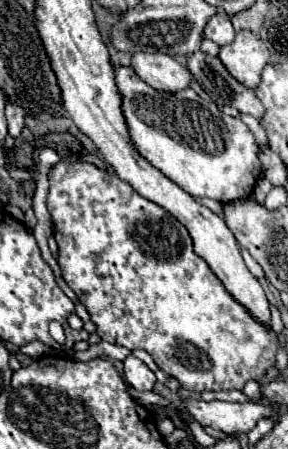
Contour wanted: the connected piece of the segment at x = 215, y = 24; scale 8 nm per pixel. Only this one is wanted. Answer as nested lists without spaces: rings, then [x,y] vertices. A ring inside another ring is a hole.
[[[228,16],[222,18],[212,18],[206,24],[204,28],[204,37],[210,40],[214,40],[216,44],[224,46],[224,44],[230,44],[234,40],[234,28],[232,28],[232,22]]]

